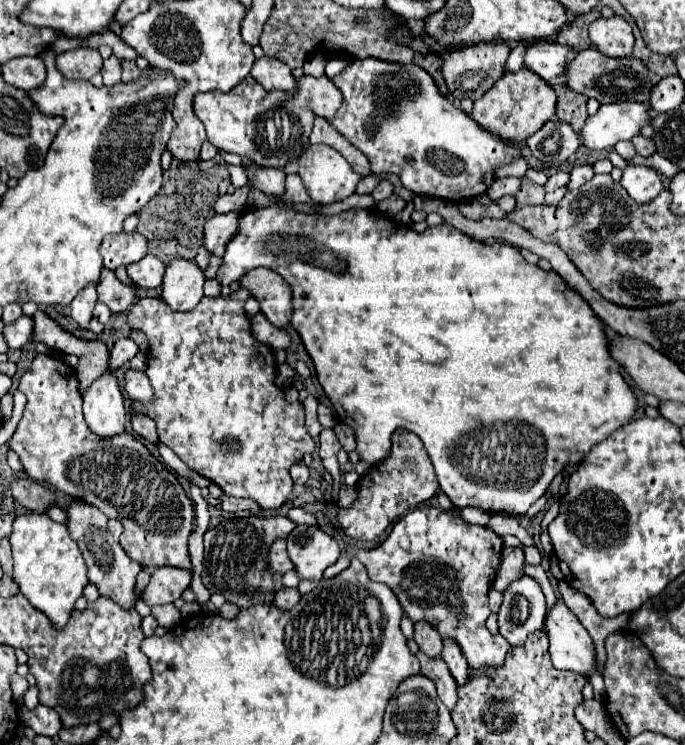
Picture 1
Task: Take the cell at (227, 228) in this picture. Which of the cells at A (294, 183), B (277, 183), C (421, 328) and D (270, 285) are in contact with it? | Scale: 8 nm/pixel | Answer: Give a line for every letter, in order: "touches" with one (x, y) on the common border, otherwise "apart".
A: apart
B: apart
C: touches (231, 237)
D: apart

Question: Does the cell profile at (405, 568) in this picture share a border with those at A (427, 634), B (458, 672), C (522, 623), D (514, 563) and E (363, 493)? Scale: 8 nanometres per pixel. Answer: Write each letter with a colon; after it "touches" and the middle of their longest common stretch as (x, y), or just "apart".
A: touches (431, 626)
B: touches (461, 651)
C: touches (505, 639)
D: touches (499, 566)
E: touches (405, 513)

